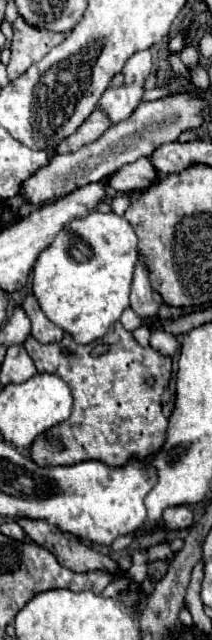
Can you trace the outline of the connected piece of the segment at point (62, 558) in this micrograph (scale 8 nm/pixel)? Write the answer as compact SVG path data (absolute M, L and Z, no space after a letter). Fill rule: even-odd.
M17 519L17 523L37 545L47 547L63 567L73 569L75 573L85 573L91 569L117 573L115 561L111 561L107 555L101 555L101 553L85 547L75 535L63 533L57 527L49 525L47 521Z

